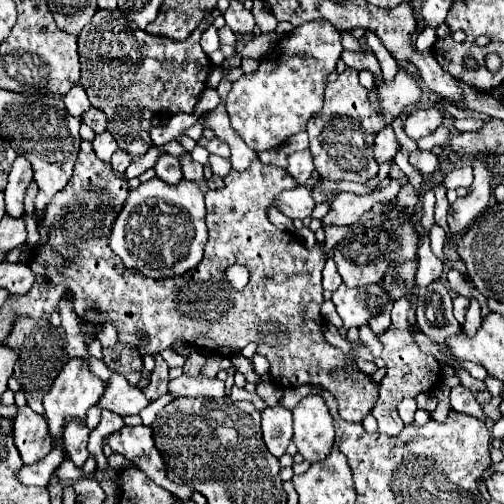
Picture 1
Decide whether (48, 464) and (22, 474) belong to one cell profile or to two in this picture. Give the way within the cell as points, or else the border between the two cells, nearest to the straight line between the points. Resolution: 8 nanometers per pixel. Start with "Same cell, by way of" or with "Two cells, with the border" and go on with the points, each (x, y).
Same cell, by way of (36, 479)

